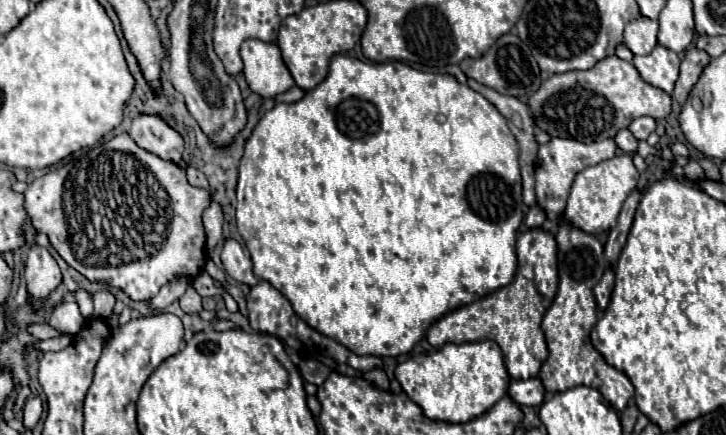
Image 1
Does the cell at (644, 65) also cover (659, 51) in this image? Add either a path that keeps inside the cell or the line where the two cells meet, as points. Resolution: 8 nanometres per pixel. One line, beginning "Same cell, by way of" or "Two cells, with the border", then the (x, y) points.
Same cell, by way of (643, 67), (656, 75)

